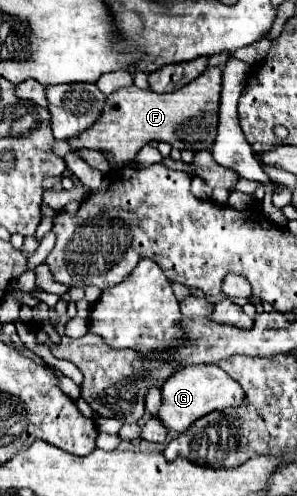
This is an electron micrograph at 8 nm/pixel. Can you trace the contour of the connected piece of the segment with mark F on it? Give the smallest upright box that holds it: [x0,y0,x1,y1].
[69,67,223,167]

